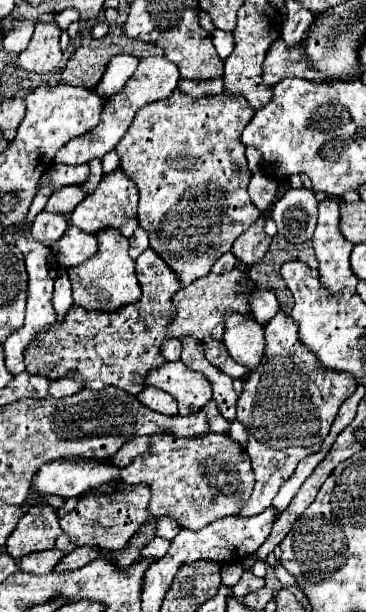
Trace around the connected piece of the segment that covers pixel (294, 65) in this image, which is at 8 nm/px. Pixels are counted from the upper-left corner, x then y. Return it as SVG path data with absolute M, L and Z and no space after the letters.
M278 38L270 46L268 56L264 60L264 82L274 86L276 82L290 76L298 76L312 82L326 82L326 76L318 74L318 70L314 70L310 62L306 62L304 42L290 48L286 46L286 42L282 42L282 38Z

